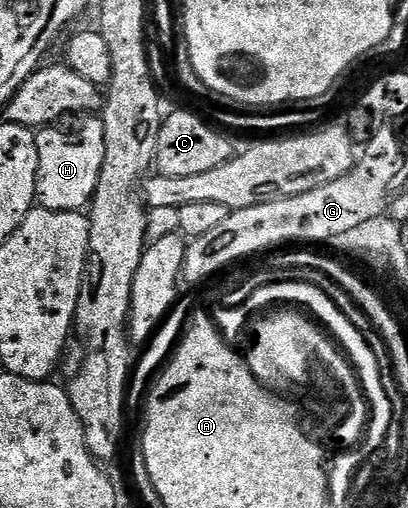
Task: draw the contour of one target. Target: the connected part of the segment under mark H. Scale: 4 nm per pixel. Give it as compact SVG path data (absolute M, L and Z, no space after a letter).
M90 118L86 122L83 128L74 128L71 132L65 132L62 126L47 126L37 133L38 173L34 195L41 207L81 212L93 200L106 153L104 126L98 118Z

